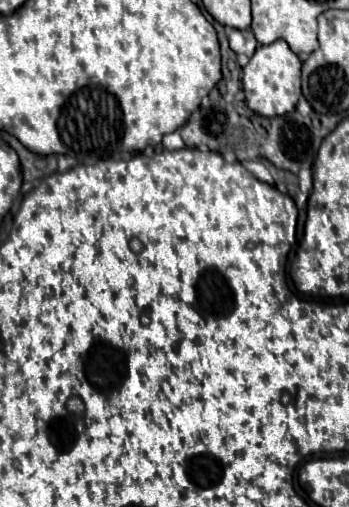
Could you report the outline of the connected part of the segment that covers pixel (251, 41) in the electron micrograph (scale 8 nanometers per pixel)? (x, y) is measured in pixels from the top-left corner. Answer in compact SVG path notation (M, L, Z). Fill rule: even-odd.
M234 29L232 33L230 33L230 47L232 47L232 51L236 51L236 53L244 53L244 55L248 55L248 57L252 57L254 55L254 51L256 51L256 37L254 37L254 33L252 33L252 29L244 29L244 31L238 31L238 29Z

